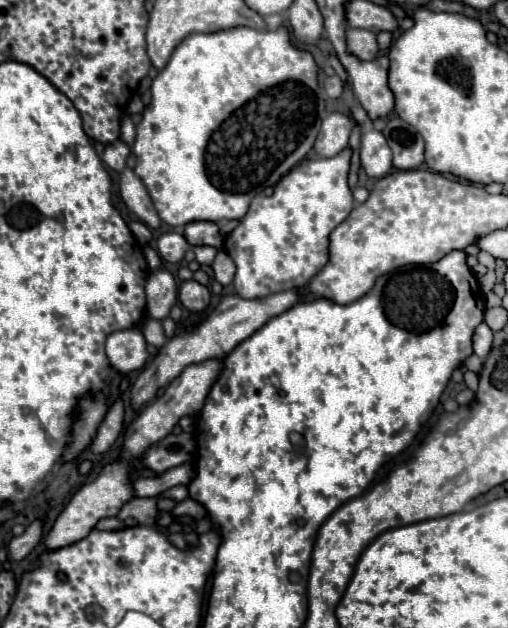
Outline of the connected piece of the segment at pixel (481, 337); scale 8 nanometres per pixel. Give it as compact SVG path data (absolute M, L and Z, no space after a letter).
M480 323L474 331L474 353L480 357L480 359L486 359L486 355L490 353L492 349L492 329L486 325L486 323Z

